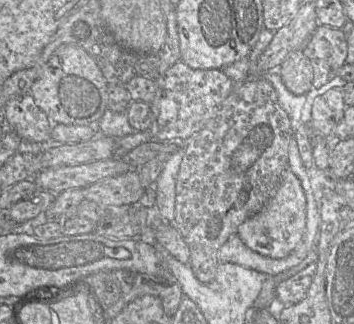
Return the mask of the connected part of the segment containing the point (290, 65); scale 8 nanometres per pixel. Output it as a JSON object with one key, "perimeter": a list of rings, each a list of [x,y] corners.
{"perimeter":[[[302,50],[289,53],[277,70],[291,93],[303,95],[313,90],[313,68]]]}

